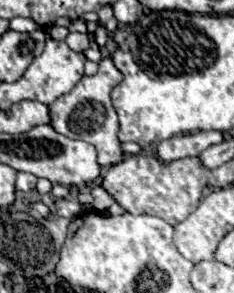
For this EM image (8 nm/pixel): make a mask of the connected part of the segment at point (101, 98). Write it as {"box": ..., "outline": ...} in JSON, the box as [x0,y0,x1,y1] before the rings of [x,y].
{"box":[50,58,124,168],"outline":[[[102,58],[100,60],[100,70],[94,76],[84,76],[68,94],[60,96],[52,106],[50,106],[50,126],[76,140],[84,140],[96,146],[98,152],[98,164],[108,168],[112,164],[122,162],[124,154],[120,150],[120,140],[118,140],[118,116],[116,110],[110,102],[110,92],[112,88],[122,80],[122,74],[116,70],[112,58]]]}

